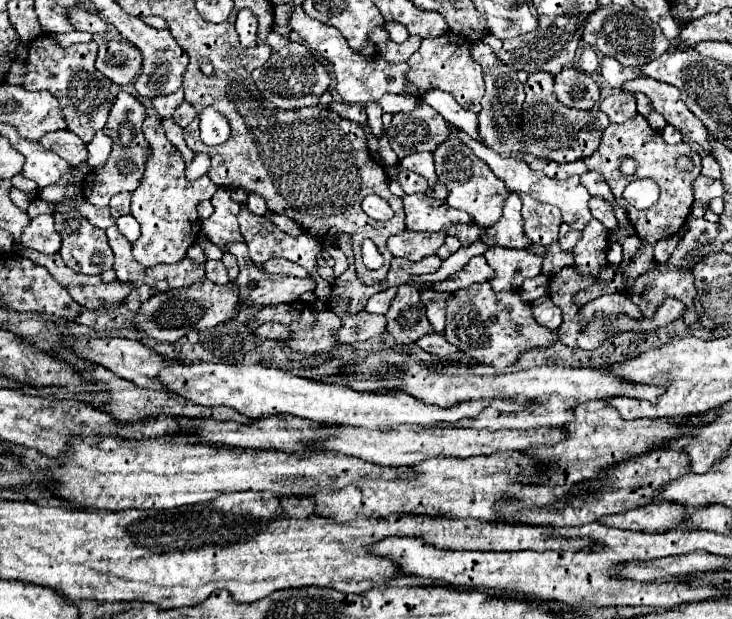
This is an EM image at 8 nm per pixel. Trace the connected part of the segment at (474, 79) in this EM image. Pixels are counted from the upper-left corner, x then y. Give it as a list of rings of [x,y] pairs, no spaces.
[[[442,34],[440,38],[428,38],[422,40],[420,48],[410,56],[408,60],[410,72],[408,72],[408,94],[422,96],[428,88],[440,88],[456,98],[456,102],[470,110],[480,112],[480,100],[484,96],[484,78],[480,64],[472,62],[470,56],[470,44],[462,36],[456,34]]]

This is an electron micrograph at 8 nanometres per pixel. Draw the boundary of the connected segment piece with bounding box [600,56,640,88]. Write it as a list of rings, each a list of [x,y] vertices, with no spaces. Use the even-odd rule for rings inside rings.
[[[604,56],[604,58],[602,58],[602,62],[600,62],[600,74],[604,76],[604,80],[606,80],[612,88],[620,88],[624,82],[640,76],[638,70],[626,68],[626,66],[622,66],[616,58],[610,58],[610,56]]]

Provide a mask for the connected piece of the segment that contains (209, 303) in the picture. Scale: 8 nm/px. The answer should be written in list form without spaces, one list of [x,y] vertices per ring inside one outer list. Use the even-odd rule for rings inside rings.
[[[202,282],[198,286],[194,284],[184,290],[154,294],[150,300],[142,304],[140,314],[136,316],[136,326],[138,330],[152,336],[156,342],[176,342],[190,330],[208,330],[220,322],[226,322],[236,314],[236,310],[238,310],[238,290],[232,282],[226,286]]]

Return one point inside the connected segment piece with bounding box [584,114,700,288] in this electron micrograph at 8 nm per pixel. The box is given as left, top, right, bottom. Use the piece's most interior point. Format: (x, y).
(635, 138)

